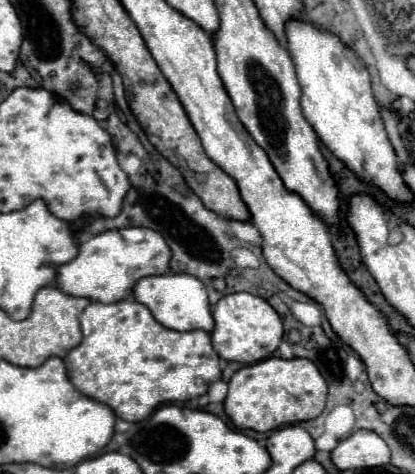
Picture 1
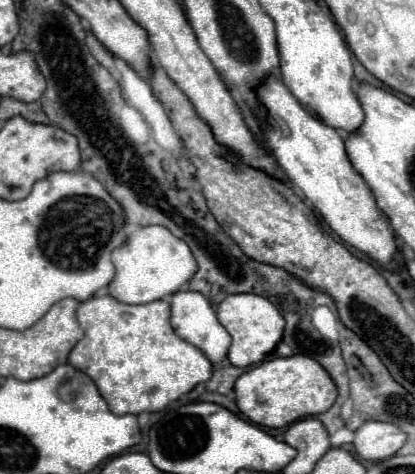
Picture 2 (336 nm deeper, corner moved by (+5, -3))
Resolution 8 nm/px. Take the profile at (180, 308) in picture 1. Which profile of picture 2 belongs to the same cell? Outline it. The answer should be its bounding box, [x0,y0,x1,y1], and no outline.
[170,290,230,364]

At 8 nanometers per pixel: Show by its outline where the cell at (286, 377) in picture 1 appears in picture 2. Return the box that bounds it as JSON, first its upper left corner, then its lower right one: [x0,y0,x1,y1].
[234,354,336,428]

